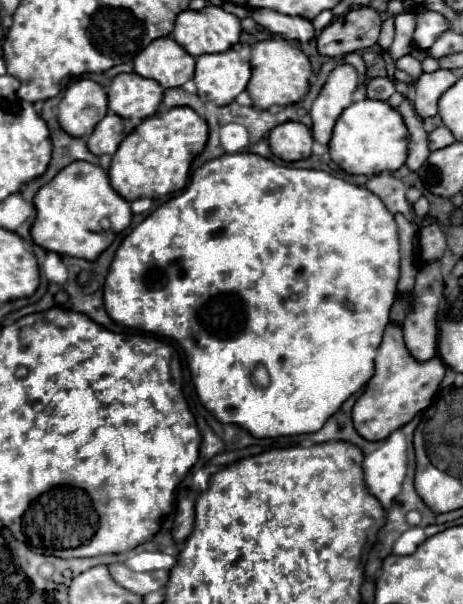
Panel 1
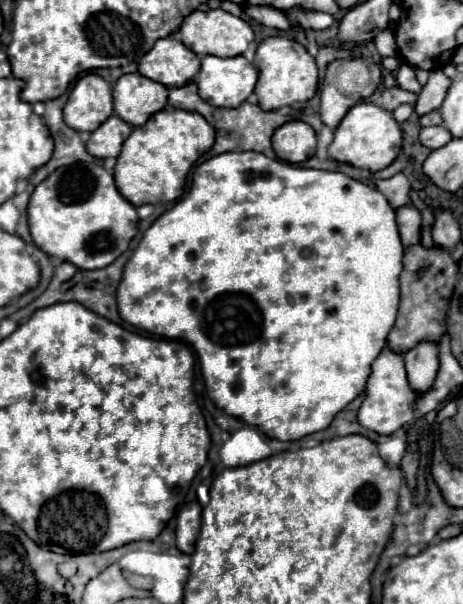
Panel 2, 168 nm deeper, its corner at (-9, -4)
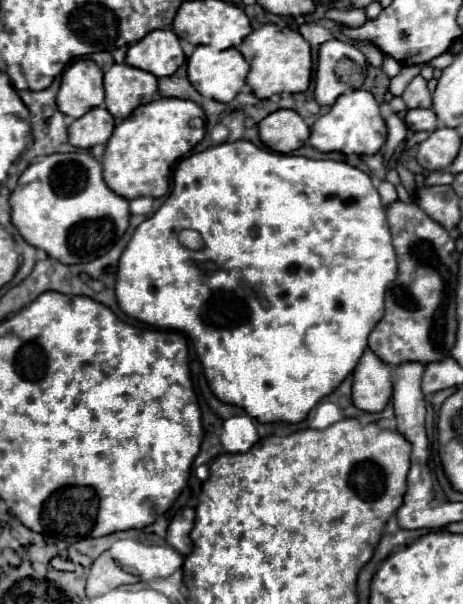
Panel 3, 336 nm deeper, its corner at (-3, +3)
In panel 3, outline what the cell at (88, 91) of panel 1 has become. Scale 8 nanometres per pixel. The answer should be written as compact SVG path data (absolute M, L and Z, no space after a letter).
M91 59L71 63L61 77L57 93L59 111L79 119L99 105L103 105L103 69Z

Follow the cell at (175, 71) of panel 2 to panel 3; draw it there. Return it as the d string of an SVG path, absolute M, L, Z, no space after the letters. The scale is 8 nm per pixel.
M159 29L131 45L125 63L149 71L155 77L167 77L185 63L185 55L179 37L171 29Z

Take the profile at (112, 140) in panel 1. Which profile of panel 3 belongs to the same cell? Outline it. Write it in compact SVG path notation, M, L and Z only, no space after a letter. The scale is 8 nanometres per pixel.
M95 107L87 115L75 119L75 123L69 127L69 141L73 147L91 149L99 143L107 143L113 129L115 119L111 119L111 113L103 107Z

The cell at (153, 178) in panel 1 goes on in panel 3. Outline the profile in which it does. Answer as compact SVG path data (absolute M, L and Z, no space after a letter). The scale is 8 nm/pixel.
M155 99L135 109L131 117L121 121L103 155L103 177L111 191L125 199L135 197L163 197L169 191L169 173L179 157L191 153L191 149L205 137L205 113L193 101Z

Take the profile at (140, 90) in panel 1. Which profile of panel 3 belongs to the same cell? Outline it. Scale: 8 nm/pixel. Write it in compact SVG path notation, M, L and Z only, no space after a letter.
M111 65L105 71L105 107L115 119L127 119L139 105L151 103L157 77L131 65Z

